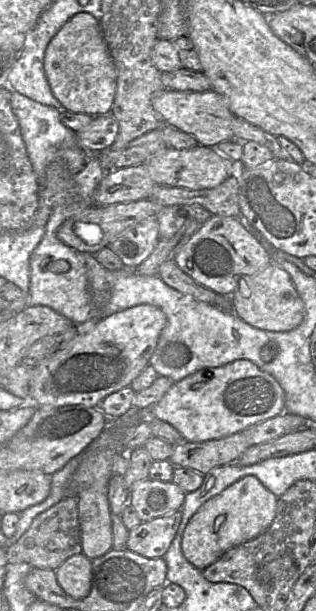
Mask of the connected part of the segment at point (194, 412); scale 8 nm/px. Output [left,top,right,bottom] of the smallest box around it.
[150,359,285,442]

